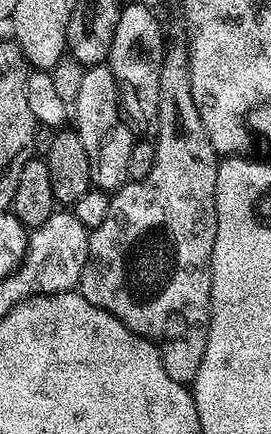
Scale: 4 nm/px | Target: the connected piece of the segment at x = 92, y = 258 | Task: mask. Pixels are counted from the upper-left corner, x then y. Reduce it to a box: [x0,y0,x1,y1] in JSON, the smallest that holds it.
[77,42,220,385]

